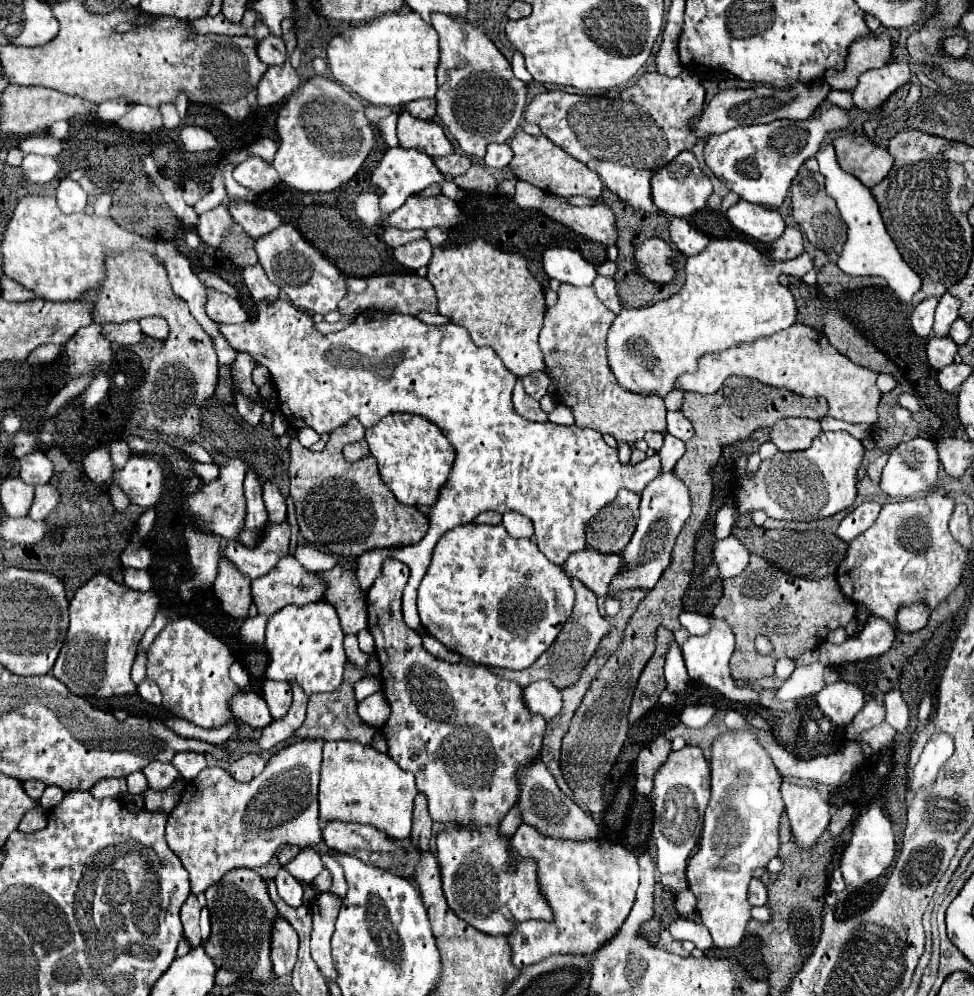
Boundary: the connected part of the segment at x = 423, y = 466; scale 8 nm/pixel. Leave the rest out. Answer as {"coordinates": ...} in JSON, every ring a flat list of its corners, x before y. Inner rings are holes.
{"coordinates":[[389,414,383,420,379,420,375,426,371,426,365,432,365,438,369,442,371,454,377,458,379,464,379,474,383,478,383,482,389,486,389,490,395,494,395,498,405,504,405,506,433,506,437,502,439,490,443,488,443,484,447,482,451,468,455,464,455,448,449,442,449,438,443,434,443,430,433,424,431,420,417,416,417,414]]}

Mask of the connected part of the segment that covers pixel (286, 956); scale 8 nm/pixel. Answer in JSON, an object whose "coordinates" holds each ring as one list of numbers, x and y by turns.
{"coordinates":[[279,918,275,922,275,932,271,938,271,960,273,960,273,972,277,978,285,978,293,972,293,966,297,962,297,932]]}

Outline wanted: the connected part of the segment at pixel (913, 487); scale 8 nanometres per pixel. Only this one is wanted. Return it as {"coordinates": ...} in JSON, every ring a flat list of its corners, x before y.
{"coordinates":[[915,438,911,442,899,444,883,468,881,476,881,490,893,498,915,498,925,496,939,484,939,458,937,458,937,446,933,440,927,438]]}

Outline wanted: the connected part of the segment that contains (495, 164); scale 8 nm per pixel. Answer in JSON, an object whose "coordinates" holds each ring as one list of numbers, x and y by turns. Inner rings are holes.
{"coordinates":[[489,144,483,162,487,168,497,170,501,166,507,166,511,162,511,158,513,158,513,150,509,144]]}

